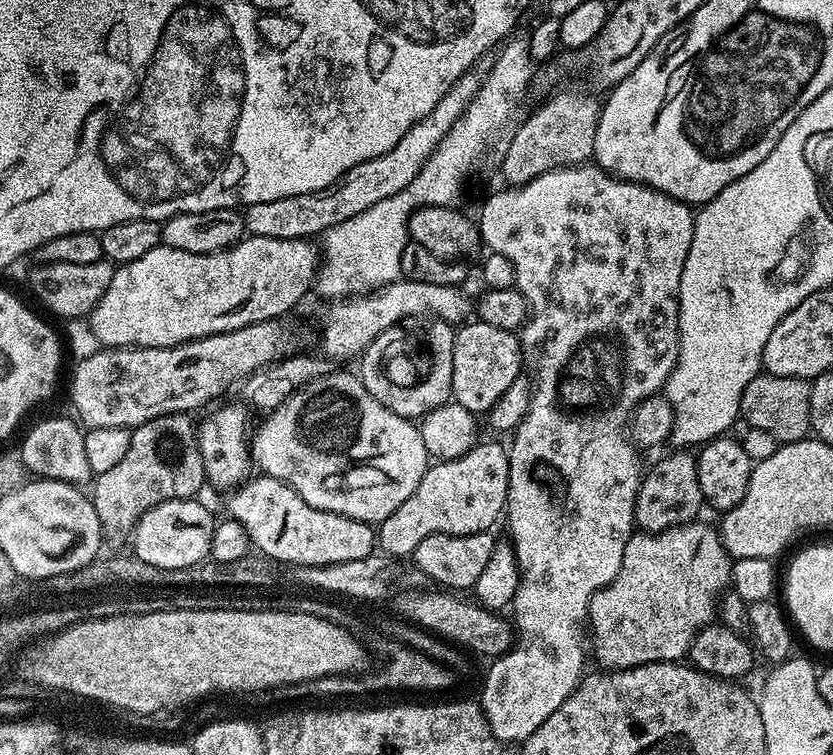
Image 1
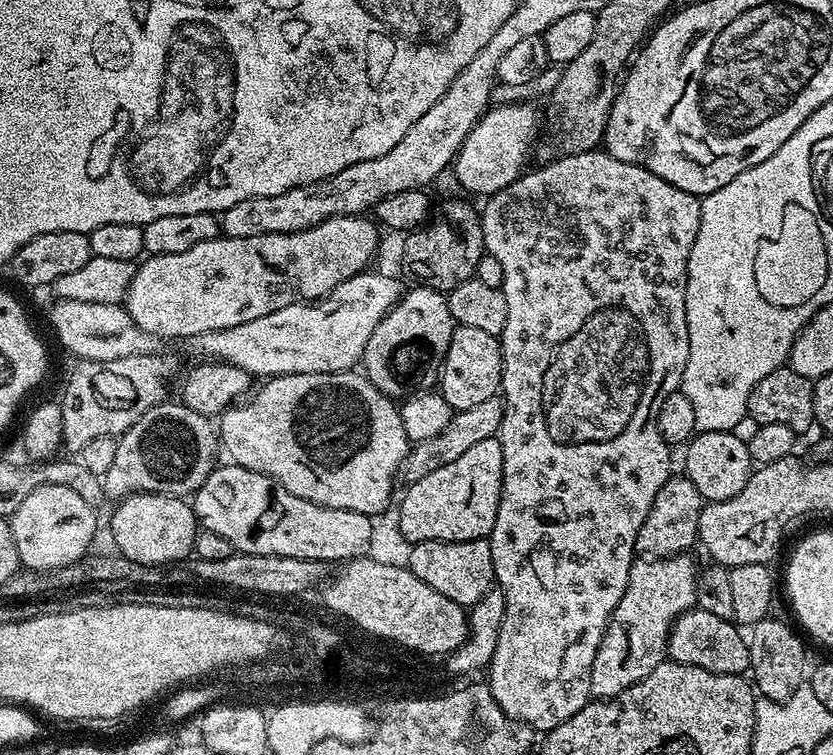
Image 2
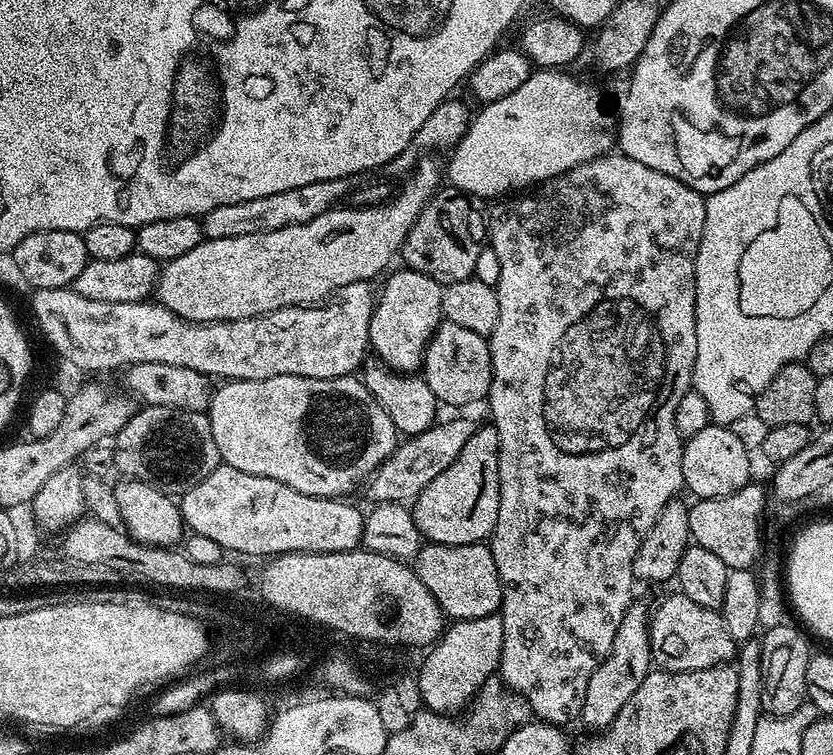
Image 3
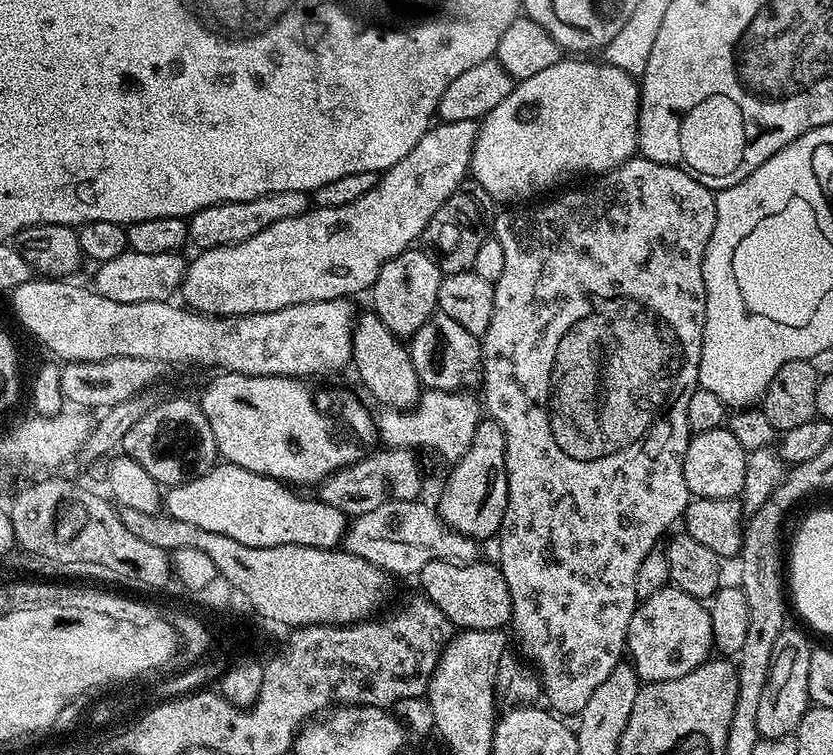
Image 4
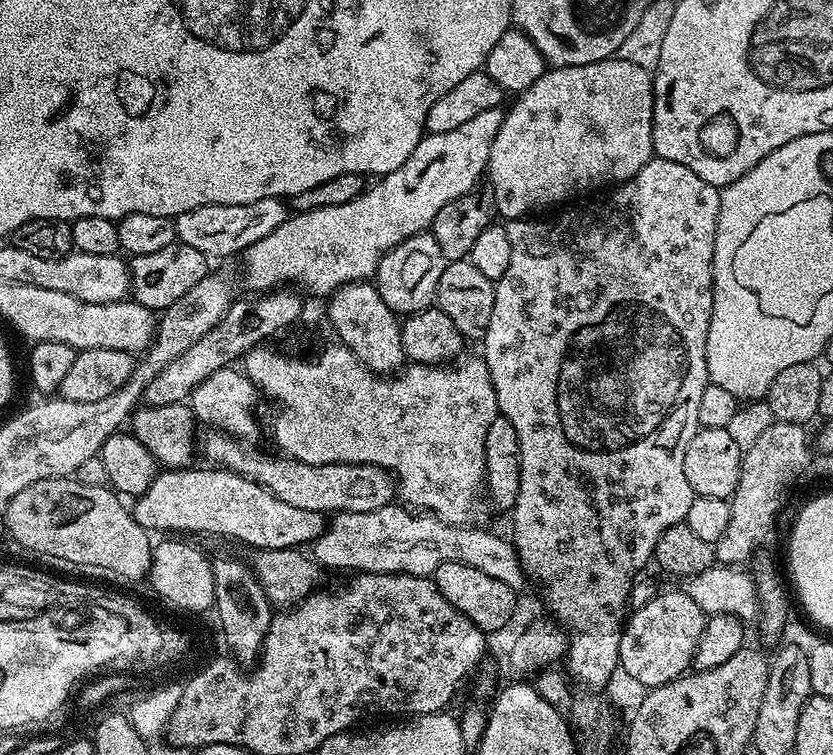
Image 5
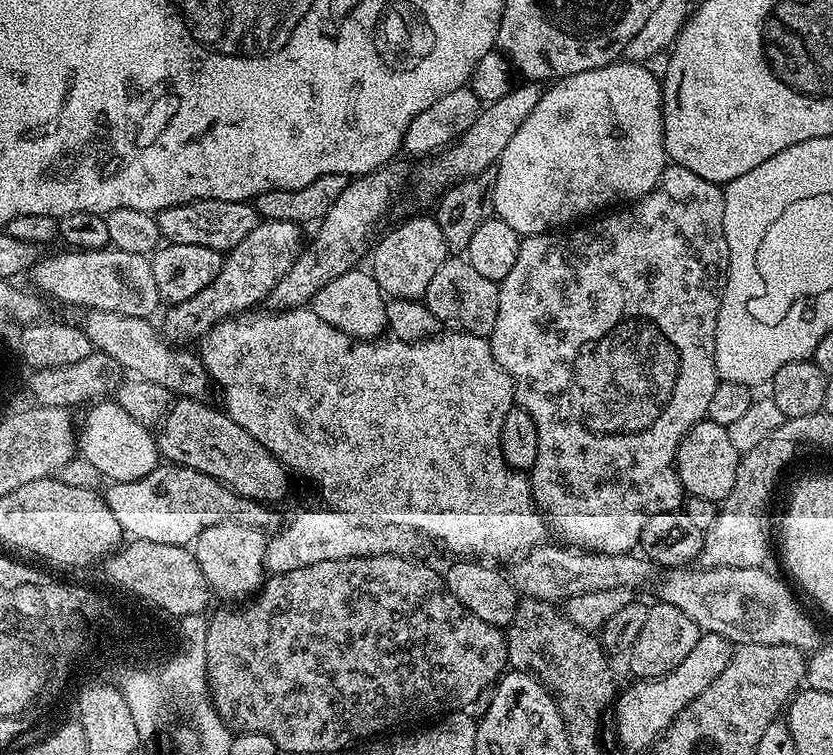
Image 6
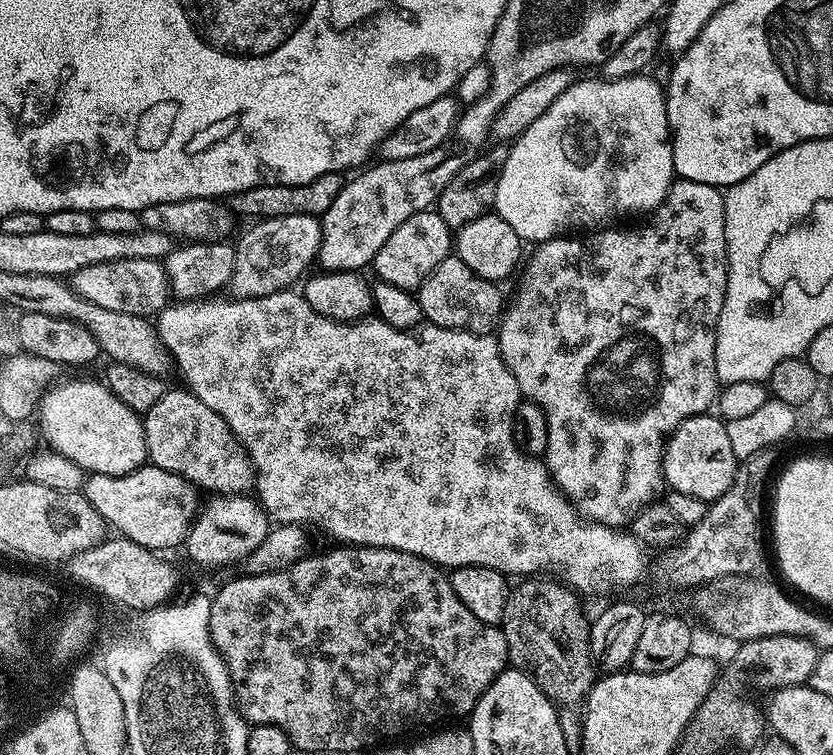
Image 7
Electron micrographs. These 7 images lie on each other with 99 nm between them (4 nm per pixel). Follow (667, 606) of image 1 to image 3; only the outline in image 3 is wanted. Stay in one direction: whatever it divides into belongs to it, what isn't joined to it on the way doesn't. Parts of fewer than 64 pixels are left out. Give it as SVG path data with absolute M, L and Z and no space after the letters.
M632 602L624 612L612 642L612 649L608 657L601 660L594 670L590 682L586 686L584 703L579 709L578 716L584 719L588 730L603 730L618 714L618 710L638 690L638 686L644 681L653 667L652 651L650 650L650 638L648 637L648 622L650 619L649 609L643 608L638 602Z

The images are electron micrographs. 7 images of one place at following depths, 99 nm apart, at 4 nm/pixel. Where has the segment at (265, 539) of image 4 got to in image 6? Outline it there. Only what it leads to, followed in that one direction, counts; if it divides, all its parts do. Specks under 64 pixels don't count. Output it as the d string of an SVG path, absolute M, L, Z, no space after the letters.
M164 462L150 470L146 478L121 484L112 482L107 487L102 492L104 500L114 518L118 518L121 533L128 535L129 532L132 540L182 547L191 545L202 530L210 530L210 526L218 526L223 520L234 519L239 524L249 524L261 530L271 529L276 520L267 503L245 500L214 478L181 464Z

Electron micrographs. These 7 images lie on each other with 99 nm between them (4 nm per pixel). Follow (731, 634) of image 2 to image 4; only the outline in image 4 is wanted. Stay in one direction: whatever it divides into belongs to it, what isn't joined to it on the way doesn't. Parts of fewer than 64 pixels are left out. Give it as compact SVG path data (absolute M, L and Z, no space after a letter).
M671 586L643 597L630 618L626 652L641 681L677 680L713 655L712 623L707 607Z

